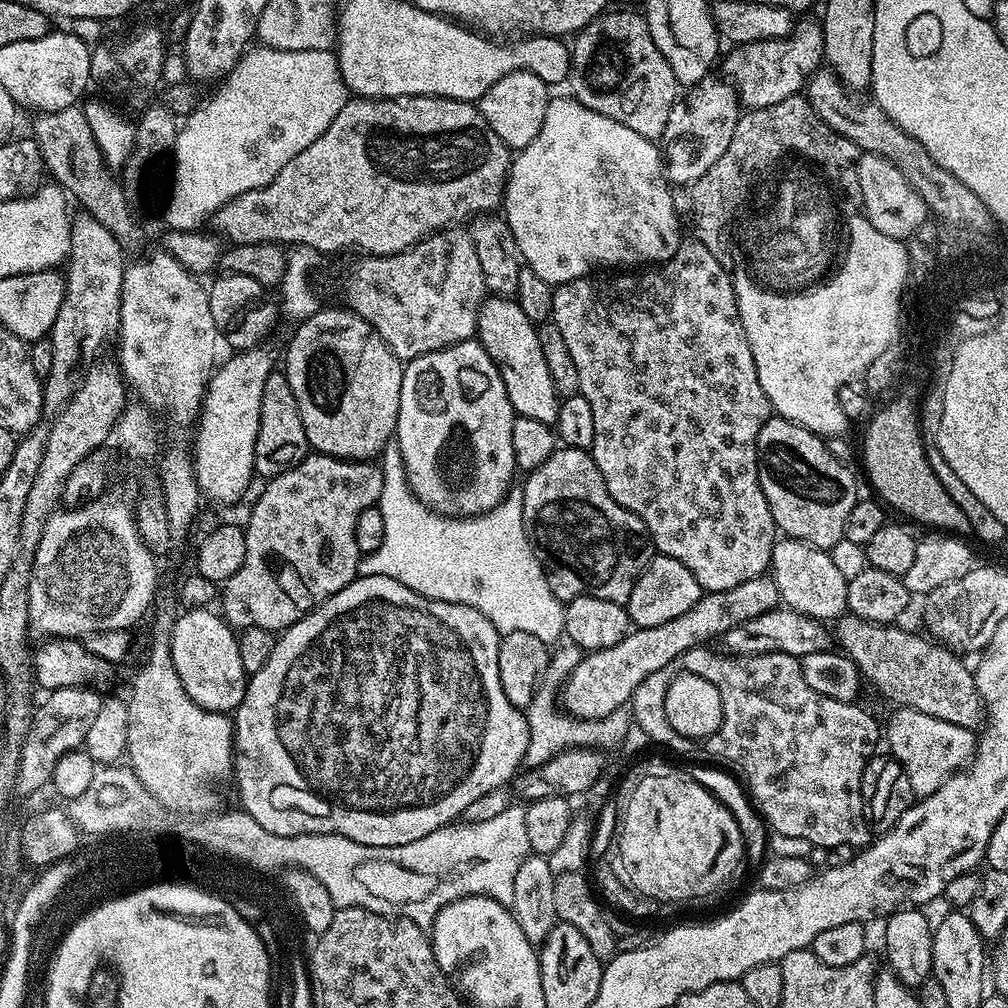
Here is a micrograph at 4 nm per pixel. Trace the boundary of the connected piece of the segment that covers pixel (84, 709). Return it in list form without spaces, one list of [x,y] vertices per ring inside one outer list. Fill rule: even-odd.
[[[92,686],[79,688],[60,688],[49,691],[44,697],[45,700],[35,705],[30,722],[30,734],[26,734],[26,742],[22,742],[22,754],[20,755],[20,765],[18,766],[18,778],[16,779],[15,795],[32,796],[40,787],[47,785],[54,774],[54,766],[58,766],[58,758],[62,754],[77,751],[83,745],[86,733],[90,731],[90,726],[94,723],[94,718],[98,714],[102,703],[102,696],[96,692]]]

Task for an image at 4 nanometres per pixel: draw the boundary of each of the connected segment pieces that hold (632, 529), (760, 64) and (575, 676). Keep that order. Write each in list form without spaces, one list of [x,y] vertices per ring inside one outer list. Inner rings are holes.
[[[557,447],[556,451],[550,454],[550,458],[546,458],[546,462],[542,462],[542,466],[538,466],[533,472],[527,473],[523,479],[524,529],[528,532],[528,540],[532,543],[534,554],[546,574],[546,582],[550,582],[550,590],[554,590],[554,594],[562,602],[573,600],[579,596],[593,596],[594,598],[606,598],[606,602],[627,605],[630,598],[630,590],[634,590],[634,582],[640,577],[644,567],[652,561],[654,555],[652,539],[646,530],[646,526],[635,514],[623,508],[618,502],[614,502],[614,498],[606,490],[606,482],[598,470],[598,466],[592,460],[591,451],[583,448]]]
[[[804,20],[801,24],[799,21],[788,36],[742,44],[726,56],[723,57],[725,60],[722,76],[736,89],[736,99],[740,104],[748,110],[774,106],[774,102],[782,102],[786,98],[803,93],[812,73],[821,67],[824,60],[824,30],[817,21],[816,24],[812,20]]]
[[[765,574],[758,578],[750,578],[750,582],[742,582],[742,586],[734,586],[734,590],[722,590],[721,592],[709,592],[701,595],[698,602],[694,602],[694,606],[690,606],[690,610],[686,610],[686,614],[681,614],[679,618],[673,618],[671,622],[662,622],[662,626],[650,626],[649,628],[633,627],[628,635],[622,638],[622,642],[617,642],[614,646],[610,646],[606,650],[598,650],[581,655],[578,666],[574,666],[574,670],[568,675],[568,679],[562,685],[562,708],[569,716],[576,717],[577,720],[600,720],[604,716],[609,716],[612,712],[619,712],[631,701],[634,690],[638,690],[638,686],[650,674],[654,674],[654,670],[662,670],[662,666],[666,666],[669,662],[674,662],[674,658],[678,658],[686,650],[691,648],[699,648],[707,645],[708,640],[722,638],[726,630],[730,630],[734,626],[738,626],[742,622],[750,622],[750,618],[758,618],[758,614],[766,614],[771,608],[777,607],[781,603],[780,595],[778,594],[778,586],[772,581],[771,575]]]

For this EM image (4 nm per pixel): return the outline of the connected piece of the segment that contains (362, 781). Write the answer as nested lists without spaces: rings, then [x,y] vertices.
[[[359,575],[357,579],[348,583],[347,588],[341,590],[339,596],[331,596],[324,603],[317,604],[313,611],[307,613],[305,619],[293,624],[290,628],[283,629],[275,641],[269,660],[257,673],[250,676],[246,694],[234,713],[234,781],[236,780],[236,792],[240,795],[239,807],[247,812],[250,818],[254,818],[254,822],[258,822],[258,826],[262,826],[262,830],[270,830],[270,834],[278,834],[279,836],[334,834],[335,836],[350,838],[362,846],[402,846],[406,842],[414,842],[446,824],[453,823],[457,818],[463,817],[466,806],[470,806],[470,802],[478,802],[478,798],[482,798],[482,794],[490,794],[490,790],[505,787],[521,771],[528,745],[528,717],[521,709],[512,705],[510,698],[506,698],[506,690],[502,690],[502,678],[498,678],[500,637],[501,633],[497,632],[490,622],[490,618],[486,618],[481,612],[470,606],[431,600],[406,586],[402,586],[402,582],[398,582],[394,578]]]

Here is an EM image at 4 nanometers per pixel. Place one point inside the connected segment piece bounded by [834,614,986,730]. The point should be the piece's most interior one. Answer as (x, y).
(915, 672)

